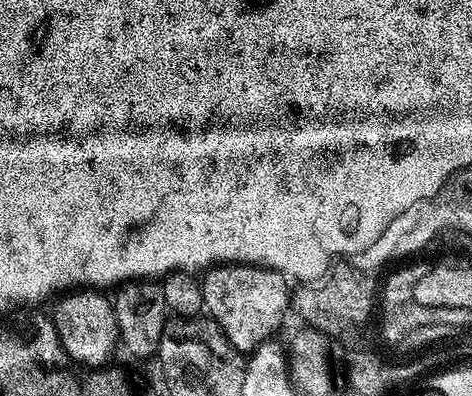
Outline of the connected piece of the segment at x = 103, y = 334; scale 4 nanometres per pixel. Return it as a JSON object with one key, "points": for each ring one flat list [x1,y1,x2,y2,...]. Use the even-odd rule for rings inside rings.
{"points":[[81,288,68,292,55,303,50,320,56,325,58,340,62,340,62,348,71,356,73,363,84,368,104,368,109,365,112,353,118,350,120,333,116,308,111,297,96,288]]}

